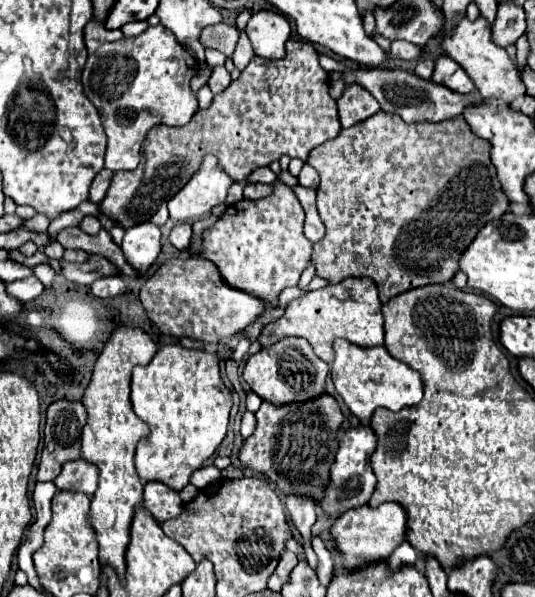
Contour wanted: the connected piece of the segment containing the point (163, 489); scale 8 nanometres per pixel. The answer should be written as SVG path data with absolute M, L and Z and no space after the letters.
M148 482L144 486L144 506L158 522L166 522L170 518L180 516L184 504L180 492L172 492L172 488L160 482Z

